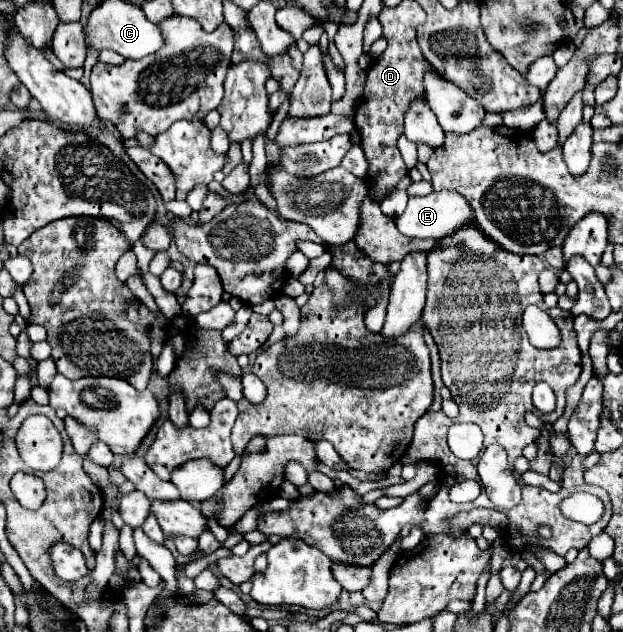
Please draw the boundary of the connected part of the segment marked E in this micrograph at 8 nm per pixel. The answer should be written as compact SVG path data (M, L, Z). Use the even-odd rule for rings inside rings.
M442 190L442 192L430 192L428 196L412 196L408 200L408 206L402 216L396 218L398 230L408 238L446 238L452 232L458 232L458 228L466 228L474 222L474 212L470 204L466 204L466 198L458 192Z

